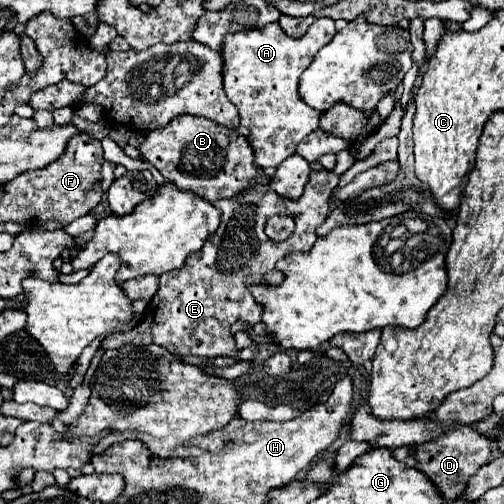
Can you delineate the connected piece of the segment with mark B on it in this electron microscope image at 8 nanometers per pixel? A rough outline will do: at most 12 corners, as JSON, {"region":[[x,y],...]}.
{"region":[[175,117],[141,161],[209,203],[271,181],[237,131]]}

